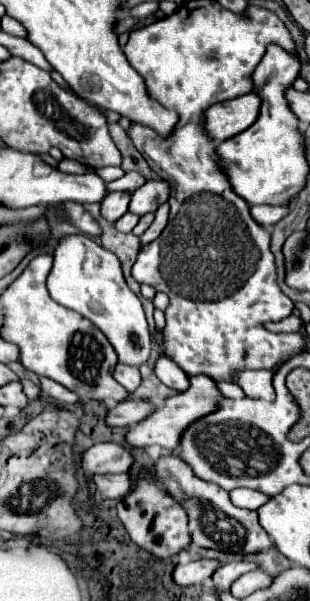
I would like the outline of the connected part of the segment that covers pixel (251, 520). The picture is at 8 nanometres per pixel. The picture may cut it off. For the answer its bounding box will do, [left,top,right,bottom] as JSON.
[155,457,273,555]

